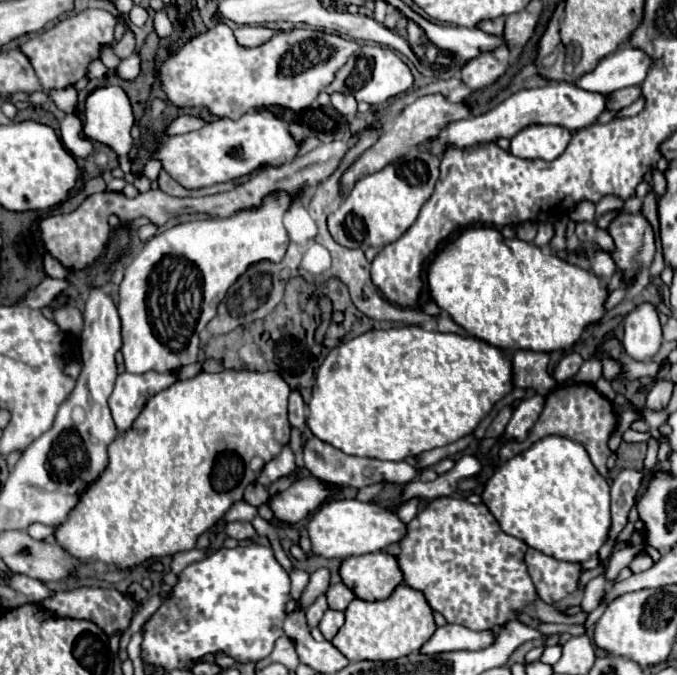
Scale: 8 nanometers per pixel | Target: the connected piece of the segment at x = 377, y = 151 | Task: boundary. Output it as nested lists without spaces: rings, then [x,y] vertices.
[[[425,95],[425,97],[419,97],[415,103],[407,105],[395,119],[391,119],[385,127],[383,127],[383,133],[381,137],[377,139],[377,143],[367,149],[357,161],[355,165],[345,171],[341,183],[343,183],[343,193],[347,193],[347,187],[351,187],[355,183],[355,179],[367,175],[367,173],[375,173],[379,169],[383,169],[385,165],[393,163],[395,159],[403,157],[405,153],[413,149],[417,149],[419,145],[423,145],[429,137],[435,137],[447,123],[453,123],[453,121],[459,121],[459,119],[467,119],[471,117],[471,107],[467,103],[451,103],[445,95]]]

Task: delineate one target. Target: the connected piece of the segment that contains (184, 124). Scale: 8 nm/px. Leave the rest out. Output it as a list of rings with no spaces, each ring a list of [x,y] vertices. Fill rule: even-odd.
[[[181,115],[177,117],[169,127],[167,127],[167,135],[181,135],[181,133],[189,133],[189,131],[197,131],[201,127],[205,127],[207,123],[199,117],[193,115]]]

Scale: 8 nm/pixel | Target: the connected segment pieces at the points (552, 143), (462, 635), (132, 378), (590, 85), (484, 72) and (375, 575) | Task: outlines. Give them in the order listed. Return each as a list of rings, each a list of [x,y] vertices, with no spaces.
[[[531,125],[511,139],[509,151],[523,159],[553,161],[571,141],[571,133],[555,125]]]
[[[445,625],[433,633],[433,637],[421,647],[421,653],[435,655],[435,653],[459,651],[459,649],[479,651],[479,649],[489,647],[493,641],[495,639],[493,639],[491,631],[477,633],[477,631],[471,631],[461,625]]]
[[[149,371],[145,375],[121,373],[115,381],[115,389],[109,395],[109,409],[119,433],[129,431],[137,415],[141,413],[147,399],[177,381],[177,373],[155,373]]]
[[[625,47],[623,51],[603,57],[595,71],[581,75],[575,85],[585,91],[595,91],[601,95],[609,95],[617,89],[625,89],[631,85],[641,85],[647,75],[651,59],[633,47]]]
[[[505,45],[497,47],[495,51],[483,53],[475,59],[471,59],[463,69],[461,69],[461,77],[463,81],[475,91],[475,89],[483,89],[491,83],[495,83],[507,69],[509,63],[509,49]]]
[[[381,551],[343,559],[339,575],[355,597],[363,601],[387,599],[393,589],[403,583],[403,573],[397,559]]]

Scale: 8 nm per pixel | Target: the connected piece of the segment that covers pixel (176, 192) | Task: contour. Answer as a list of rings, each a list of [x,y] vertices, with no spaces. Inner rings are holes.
[[[161,171],[159,177],[157,177],[157,183],[159,183],[159,189],[167,195],[173,195],[173,197],[203,197],[203,195],[213,195],[213,193],[221,193],[221,191],[229,191],[233,189],[235,185],[251,179],[253,175],[247,175],[247,177],[241,177],[237,181],[229,181],[229,183],[221,183],[221,185],[213,185],[213,187],[207,187],[207,189],[195,189],[195,191],[187,191],[185,187],[181,187],[175,179],[171,179],[167,175],[167,171]]]

